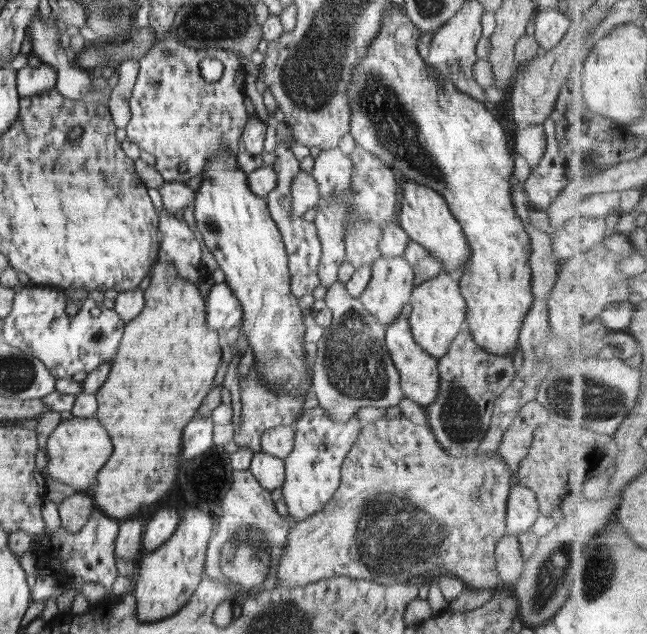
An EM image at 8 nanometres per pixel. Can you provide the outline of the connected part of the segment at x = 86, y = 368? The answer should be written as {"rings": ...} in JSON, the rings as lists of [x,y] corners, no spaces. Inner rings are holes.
{"rings":[[[27,285],[14,295],[12,309],[4,320],[2,340],[10,346],[20,348],[22,352],[34,355],[45,364],[50,374],[57,379],[76,377],[77,372],[92,372],[100,364],[112,361],[116,356],[126,322],[114,309],[108,309],[92,298],[80,301],[80,309],[76,316],[66,312],[68,297],[63,290],[52,286]]]}

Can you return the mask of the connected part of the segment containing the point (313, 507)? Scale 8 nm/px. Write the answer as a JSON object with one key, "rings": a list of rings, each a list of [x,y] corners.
{"rings":[[[320,407],[306,410],[296,424],[292,453],[283,460],[285,481],[282,485],[284,502],[289,516],[296,522],[307,520],[320,512],[334,496],[341,483],[341,467],[352,449],[362,426],[355,415],[348,423],[333,422]]]}

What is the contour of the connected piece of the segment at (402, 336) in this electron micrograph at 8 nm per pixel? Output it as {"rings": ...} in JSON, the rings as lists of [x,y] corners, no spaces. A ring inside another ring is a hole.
{"rings":[[[399,317],[385,328],[385,343],[390,357],[398,373],[400,373],[403,394],[422,408],[430,407],[437,400],[439,392],[438,362],[430,356],[420,345],[416,344],[410,325],[406,317]]]}

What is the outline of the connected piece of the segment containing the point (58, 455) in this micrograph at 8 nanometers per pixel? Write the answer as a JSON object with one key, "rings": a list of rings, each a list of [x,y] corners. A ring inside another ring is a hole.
{"rings":[[[94,416],[92,418],[70,418],[62,420],[59,426],[50,433],[45,453],[48,466],[44,469],[46,479],[58,480],[72,486],[76,491],[90,489],[96,482],[98,471],[110,459],[113,452],[111,438],[106,436],[102,424]]]}

